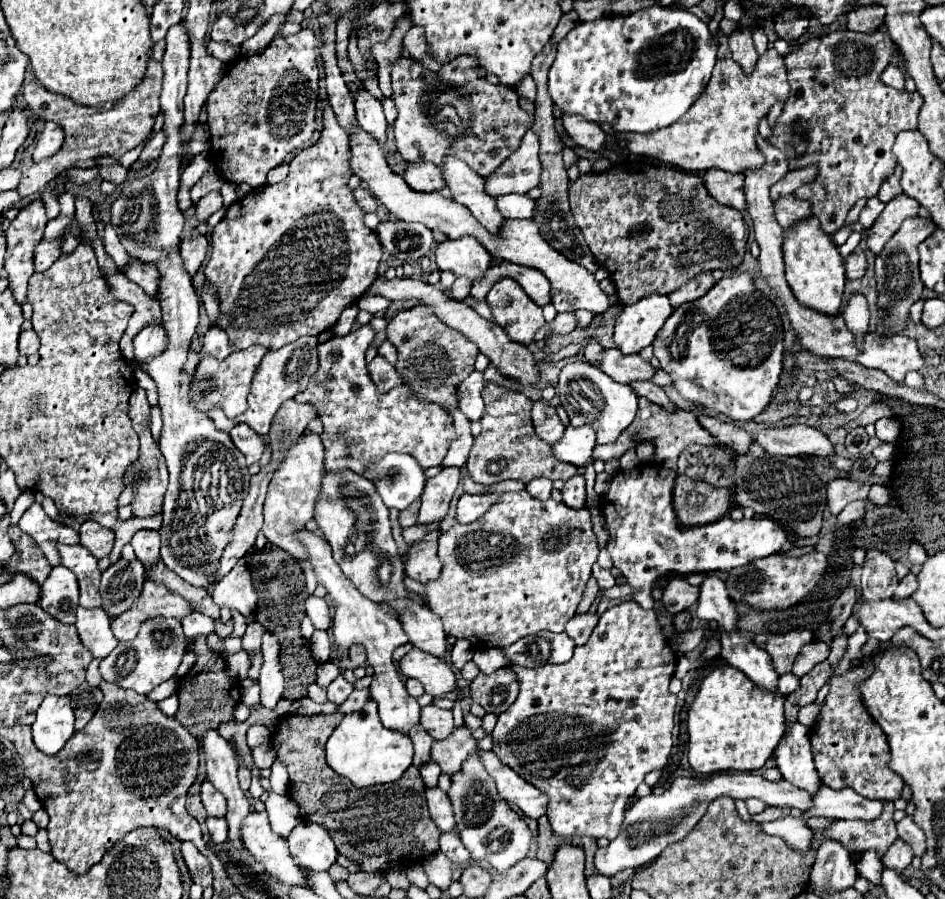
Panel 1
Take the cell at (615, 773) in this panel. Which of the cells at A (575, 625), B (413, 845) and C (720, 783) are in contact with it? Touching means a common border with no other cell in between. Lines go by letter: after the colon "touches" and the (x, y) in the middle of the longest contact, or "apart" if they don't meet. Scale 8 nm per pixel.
A: touches (591, 633)
B: apart
C: touches (621, 825)

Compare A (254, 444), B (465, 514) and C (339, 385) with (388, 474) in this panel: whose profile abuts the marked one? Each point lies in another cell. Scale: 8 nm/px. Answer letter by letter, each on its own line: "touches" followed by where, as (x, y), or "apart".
A: apart
B: apart
C: touches (394, 452)

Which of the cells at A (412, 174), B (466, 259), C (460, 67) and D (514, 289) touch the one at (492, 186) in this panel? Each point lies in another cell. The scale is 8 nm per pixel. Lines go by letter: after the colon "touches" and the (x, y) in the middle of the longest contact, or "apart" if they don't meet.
A: apart
B: apart
C: touches (509, 156)
D: apart

